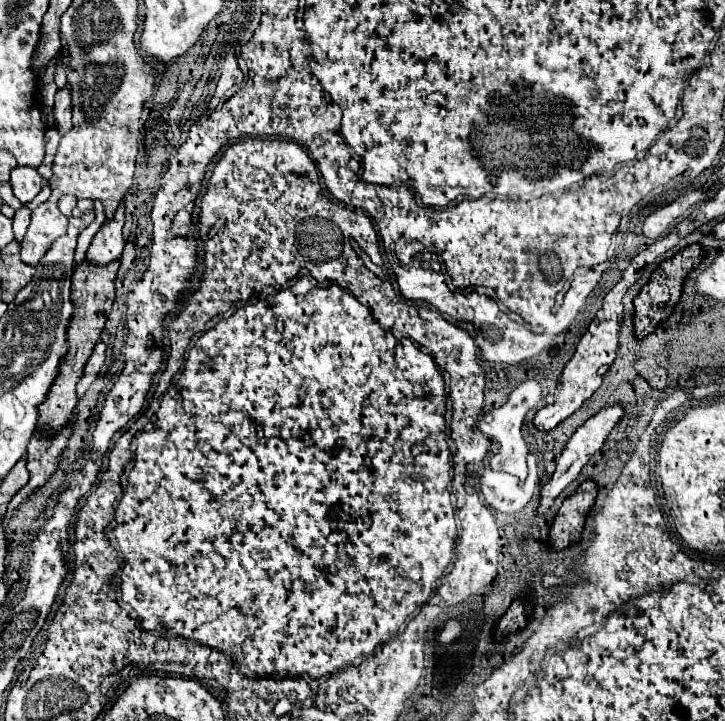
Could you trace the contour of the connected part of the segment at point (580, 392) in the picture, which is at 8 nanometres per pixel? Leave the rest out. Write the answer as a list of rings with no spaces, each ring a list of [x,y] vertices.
[[[637,255],[631,265],[623,271],[621,281],[609,291],[609,295],[603,301],[603,307],[597,311],[595,319],[591,321],[591,325],[587,327],[585,335],[581,337],[575,355],[571,357],[571,361],[565,365],[563,375],[561,375],[561,383],[557,387],[555,393],[555,401],[547,407],[543,407],[541,411],[537,411],[537,415],[533,417],[533,425],[539,431],[551,431],[555,429],[561,421],[565,421],[567,417],[571,417],[581,405],[583,401],[587,401],[601,385],[601,377],[603,373],[611,367],[615,355],[617,355],[617,343],[619,343],[619,325],[621,325],[621,315],[623,315],[623,295],[627,293],[627,289],[641,277],[641,269],[643,269],[643,255]]]

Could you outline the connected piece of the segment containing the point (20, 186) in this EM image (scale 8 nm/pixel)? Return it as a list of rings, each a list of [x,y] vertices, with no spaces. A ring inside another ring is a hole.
[[[15,167],[11,171],[11,185],[15,197],[25,205],[37,197],[43,187],[43,177],[33,167]]]

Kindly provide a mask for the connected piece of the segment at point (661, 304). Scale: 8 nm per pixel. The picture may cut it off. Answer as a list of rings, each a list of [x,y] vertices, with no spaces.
[[[695,243],[695,245],[685,247],[683,251],[679,251],[679,253],[673,255],[671,259],[665,259],[665,261],[653,271],[653,275],[649,277],[649,281],[643,285],[643,289],[639,291],[639,295],[633,299],[633,305],[635,305],[633,327],[635,327],[635,337],[637,337],[637,339],[643,339],[643,337],[647,337],[649,333],[653,333],[653,331],[657,329],[657,325],[663,323],[663,321],[671,315],[675,303],[677,303],[679,297],[681,297],[681,289],[683,289],[685,277],[687,277],[693,269],[699,267],[703,255],[705,255],[705,253],[703,253],[701,245]]]

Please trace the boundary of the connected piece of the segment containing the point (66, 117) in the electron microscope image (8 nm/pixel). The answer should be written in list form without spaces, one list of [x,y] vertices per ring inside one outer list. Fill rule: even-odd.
[[[65,85],[63,89],[57,91],[57,95],[55,95],[55,107],[53,107],[55,119],[57,119],[57,123],[59,123],[57,131],[59,131],[61,135],[65,135],[65,133],[71,129],[71,111],[73,111],[71,85]]]

